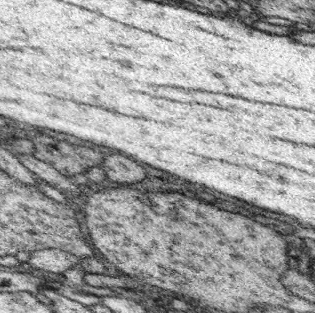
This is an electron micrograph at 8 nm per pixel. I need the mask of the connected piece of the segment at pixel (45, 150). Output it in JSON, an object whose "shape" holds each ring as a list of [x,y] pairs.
{"shape":[[[45,134],[36,135],[30,140],[34,144],[33,156],[36,159],[49,164],[67,164],[65,168],[59,166],[57,170],[69,178],[104,164],[105,156],[102,152],[96,152],[85,146],[61,142]]]}

